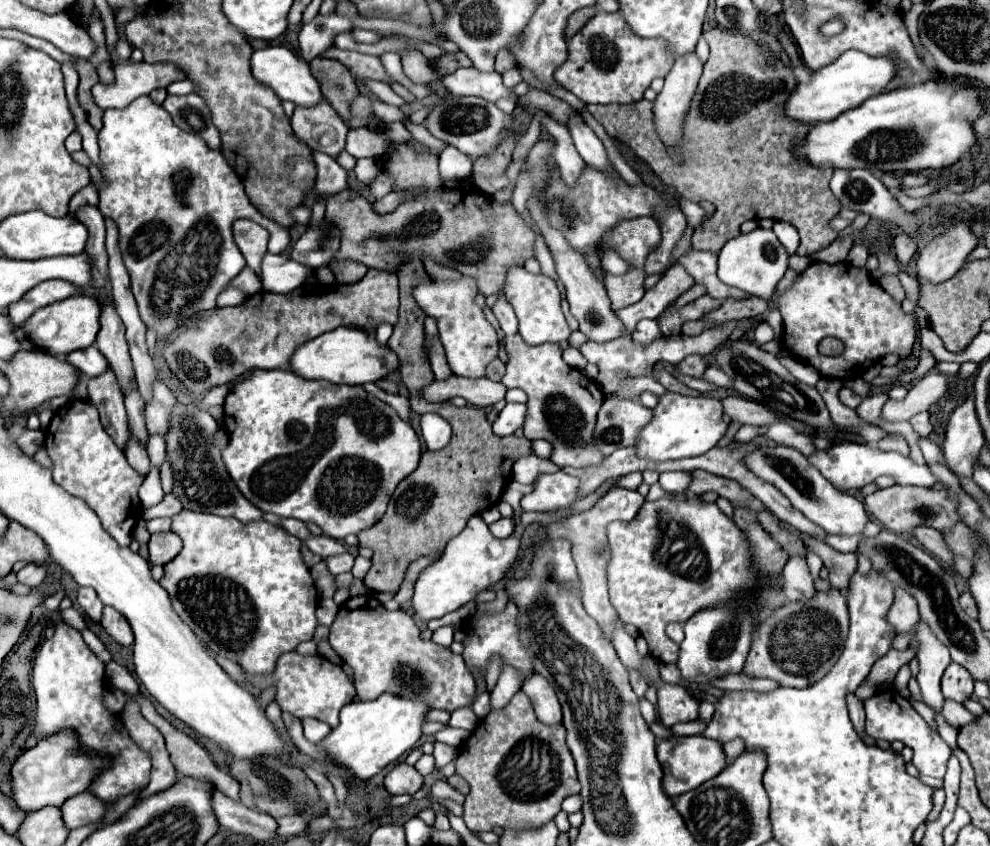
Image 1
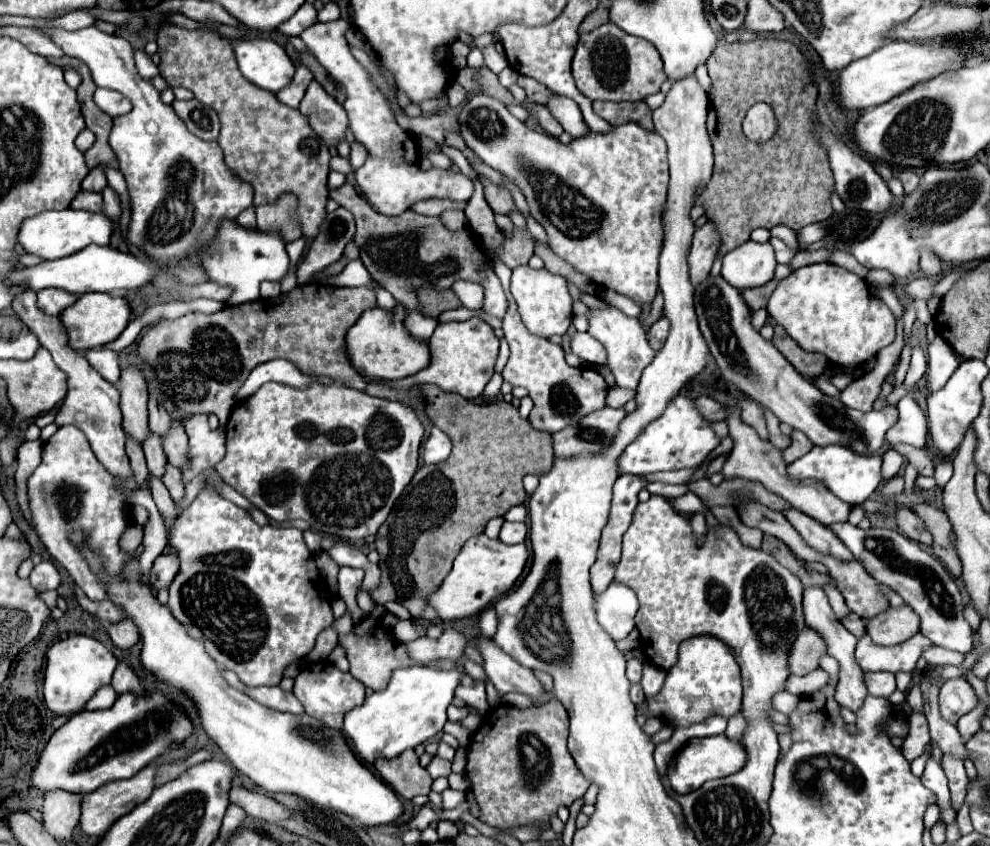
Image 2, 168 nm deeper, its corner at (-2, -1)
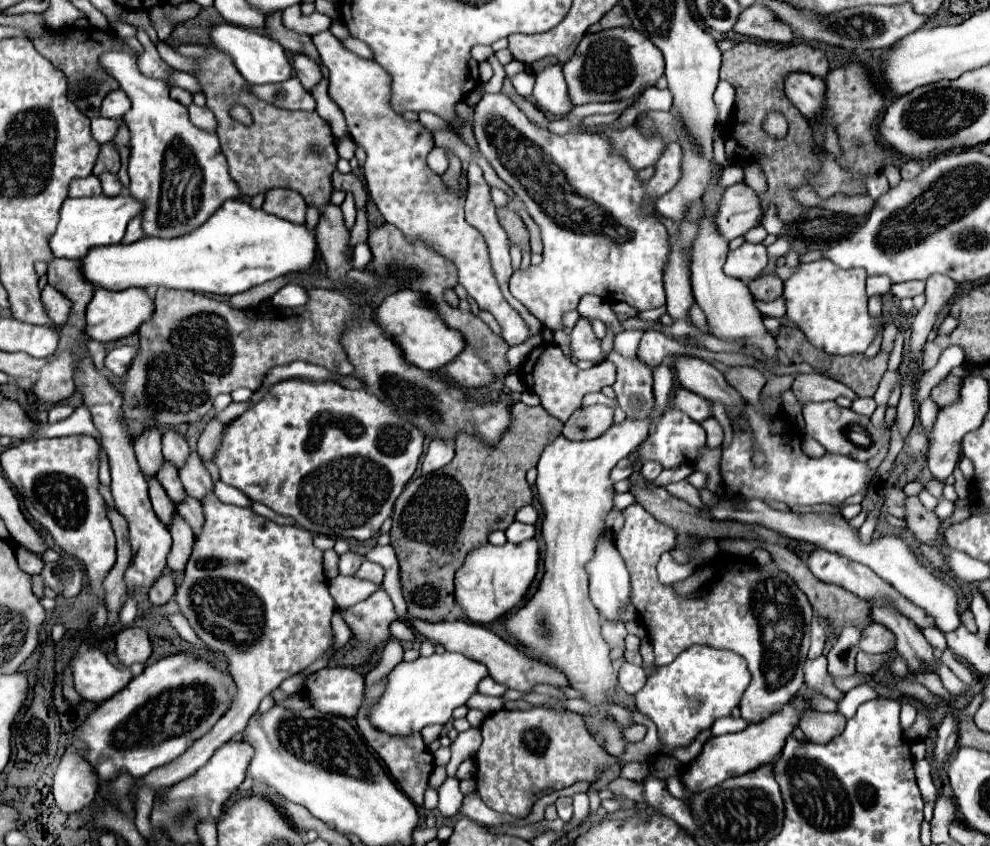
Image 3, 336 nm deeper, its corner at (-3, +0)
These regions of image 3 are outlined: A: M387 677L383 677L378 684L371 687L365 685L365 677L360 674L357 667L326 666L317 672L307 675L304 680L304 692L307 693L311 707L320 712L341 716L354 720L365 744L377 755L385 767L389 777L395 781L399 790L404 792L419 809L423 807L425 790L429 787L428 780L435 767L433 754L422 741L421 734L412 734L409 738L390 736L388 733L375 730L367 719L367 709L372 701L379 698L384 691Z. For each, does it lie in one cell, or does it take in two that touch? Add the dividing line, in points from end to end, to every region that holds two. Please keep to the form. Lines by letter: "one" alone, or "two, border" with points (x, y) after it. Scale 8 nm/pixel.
A: two, border (366, 686), (364, 688), (363, 701), (354, 719)

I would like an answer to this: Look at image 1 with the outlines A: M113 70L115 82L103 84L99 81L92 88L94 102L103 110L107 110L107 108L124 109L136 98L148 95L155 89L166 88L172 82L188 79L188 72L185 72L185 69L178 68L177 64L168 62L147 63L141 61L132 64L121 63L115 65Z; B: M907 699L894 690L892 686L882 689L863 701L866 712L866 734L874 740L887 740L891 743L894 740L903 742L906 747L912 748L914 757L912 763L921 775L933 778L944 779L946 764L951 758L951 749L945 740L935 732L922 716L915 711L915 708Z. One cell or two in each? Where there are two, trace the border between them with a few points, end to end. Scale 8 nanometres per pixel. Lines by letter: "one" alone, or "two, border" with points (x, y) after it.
A: one
B: one

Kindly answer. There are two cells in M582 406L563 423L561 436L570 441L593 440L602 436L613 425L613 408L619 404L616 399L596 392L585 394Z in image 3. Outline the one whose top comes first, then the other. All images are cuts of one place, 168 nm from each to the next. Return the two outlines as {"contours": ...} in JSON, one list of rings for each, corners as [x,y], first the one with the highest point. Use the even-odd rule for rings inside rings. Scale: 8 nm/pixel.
{"contours":[[[[602,392],[585,394],[582,406],[587,407],[595,404],[605,405],[609,408],[616,408],[616,406],[619,406],[616,399],[613,400],[605,394],[602,394]]],[[[600,404],[579,408],[563,423],[561,436],[570,441],[598,438],[613,425],[614,412],[613,408]]]]}

